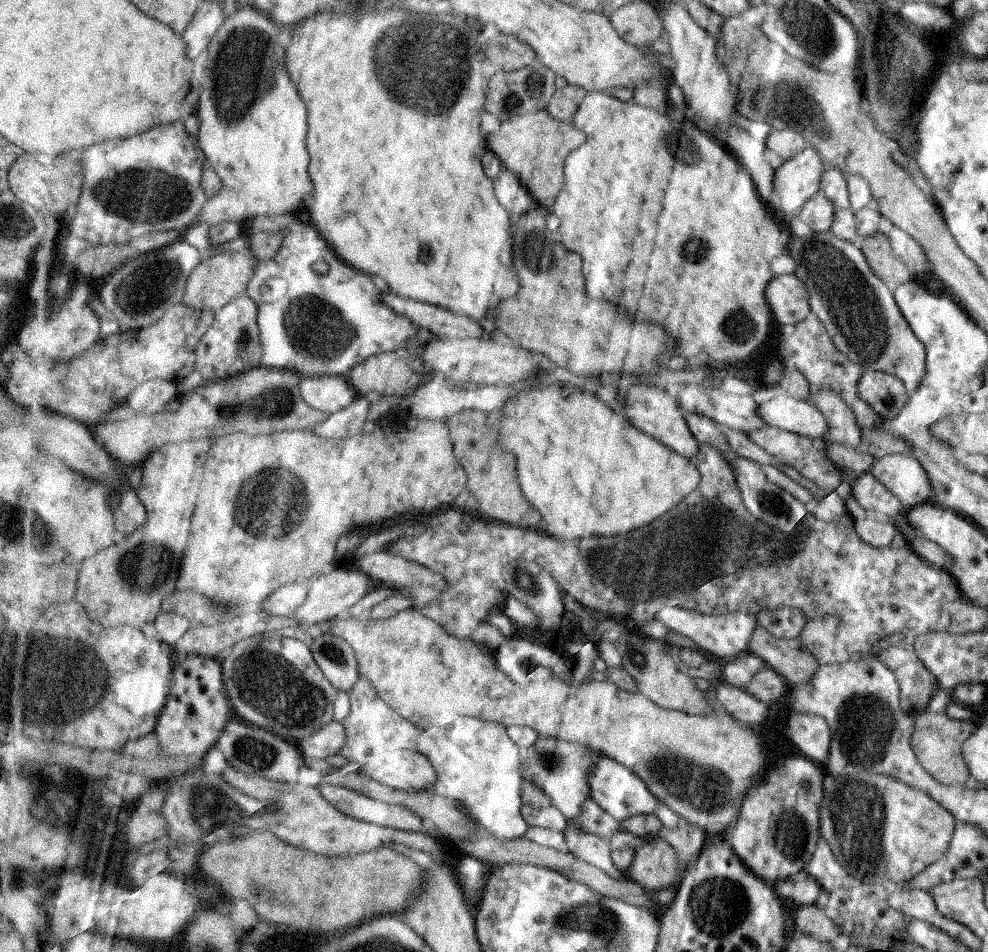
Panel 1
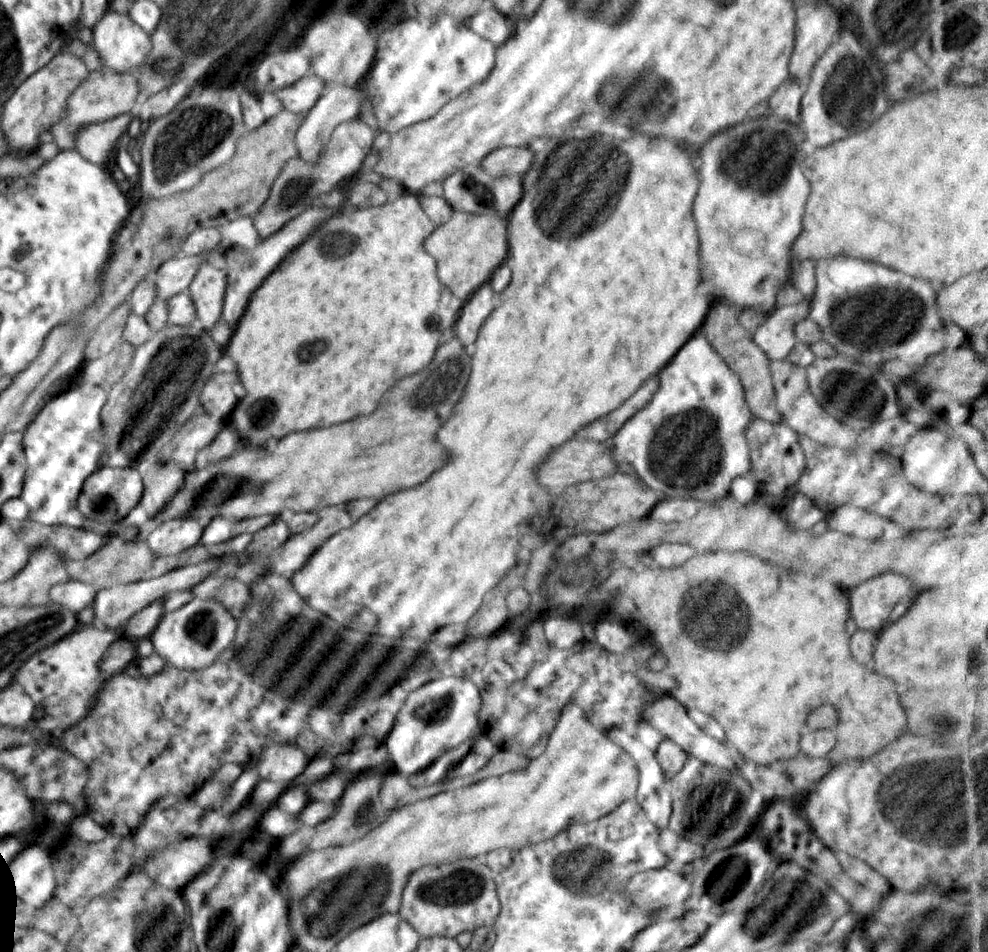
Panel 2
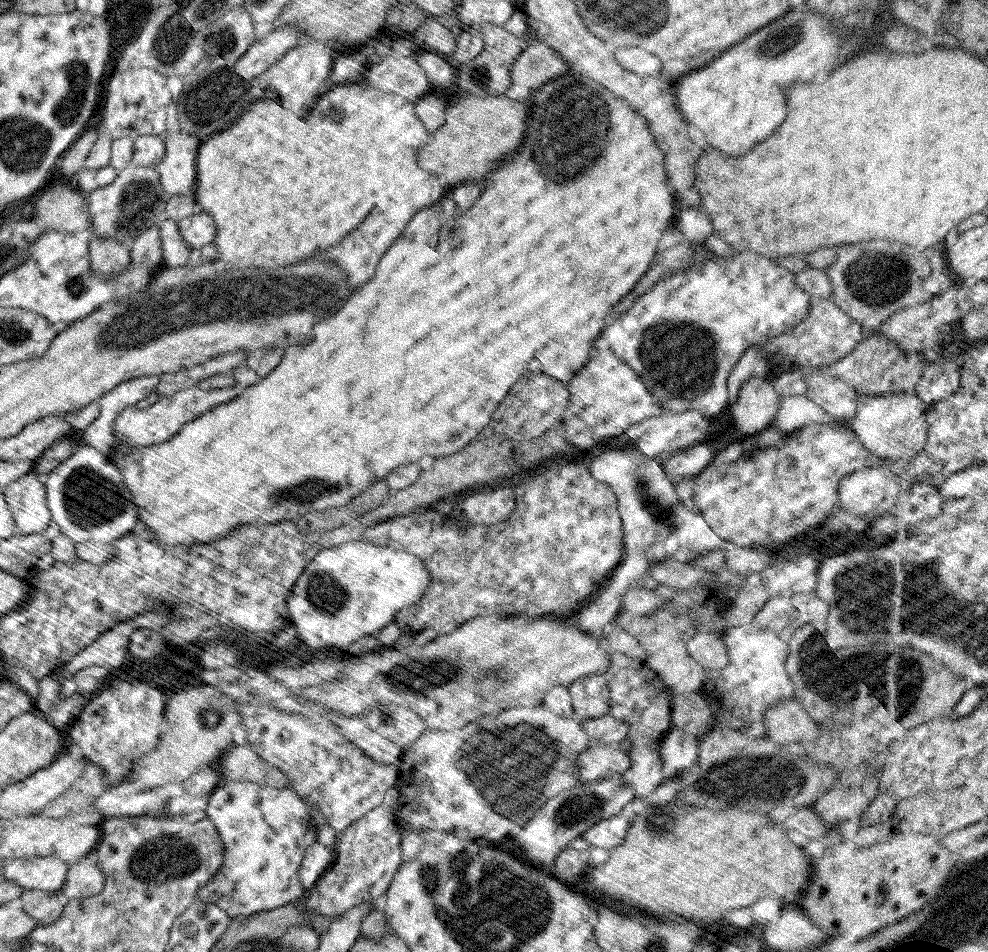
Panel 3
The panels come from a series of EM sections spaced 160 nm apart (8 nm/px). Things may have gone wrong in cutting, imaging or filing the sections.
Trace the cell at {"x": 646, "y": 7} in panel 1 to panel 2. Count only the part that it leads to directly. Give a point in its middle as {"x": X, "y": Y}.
{"x": 296, "y": 184}

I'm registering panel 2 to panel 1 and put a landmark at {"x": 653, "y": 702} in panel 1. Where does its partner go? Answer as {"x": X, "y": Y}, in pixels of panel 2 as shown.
{"x": 363, "y": 826}

